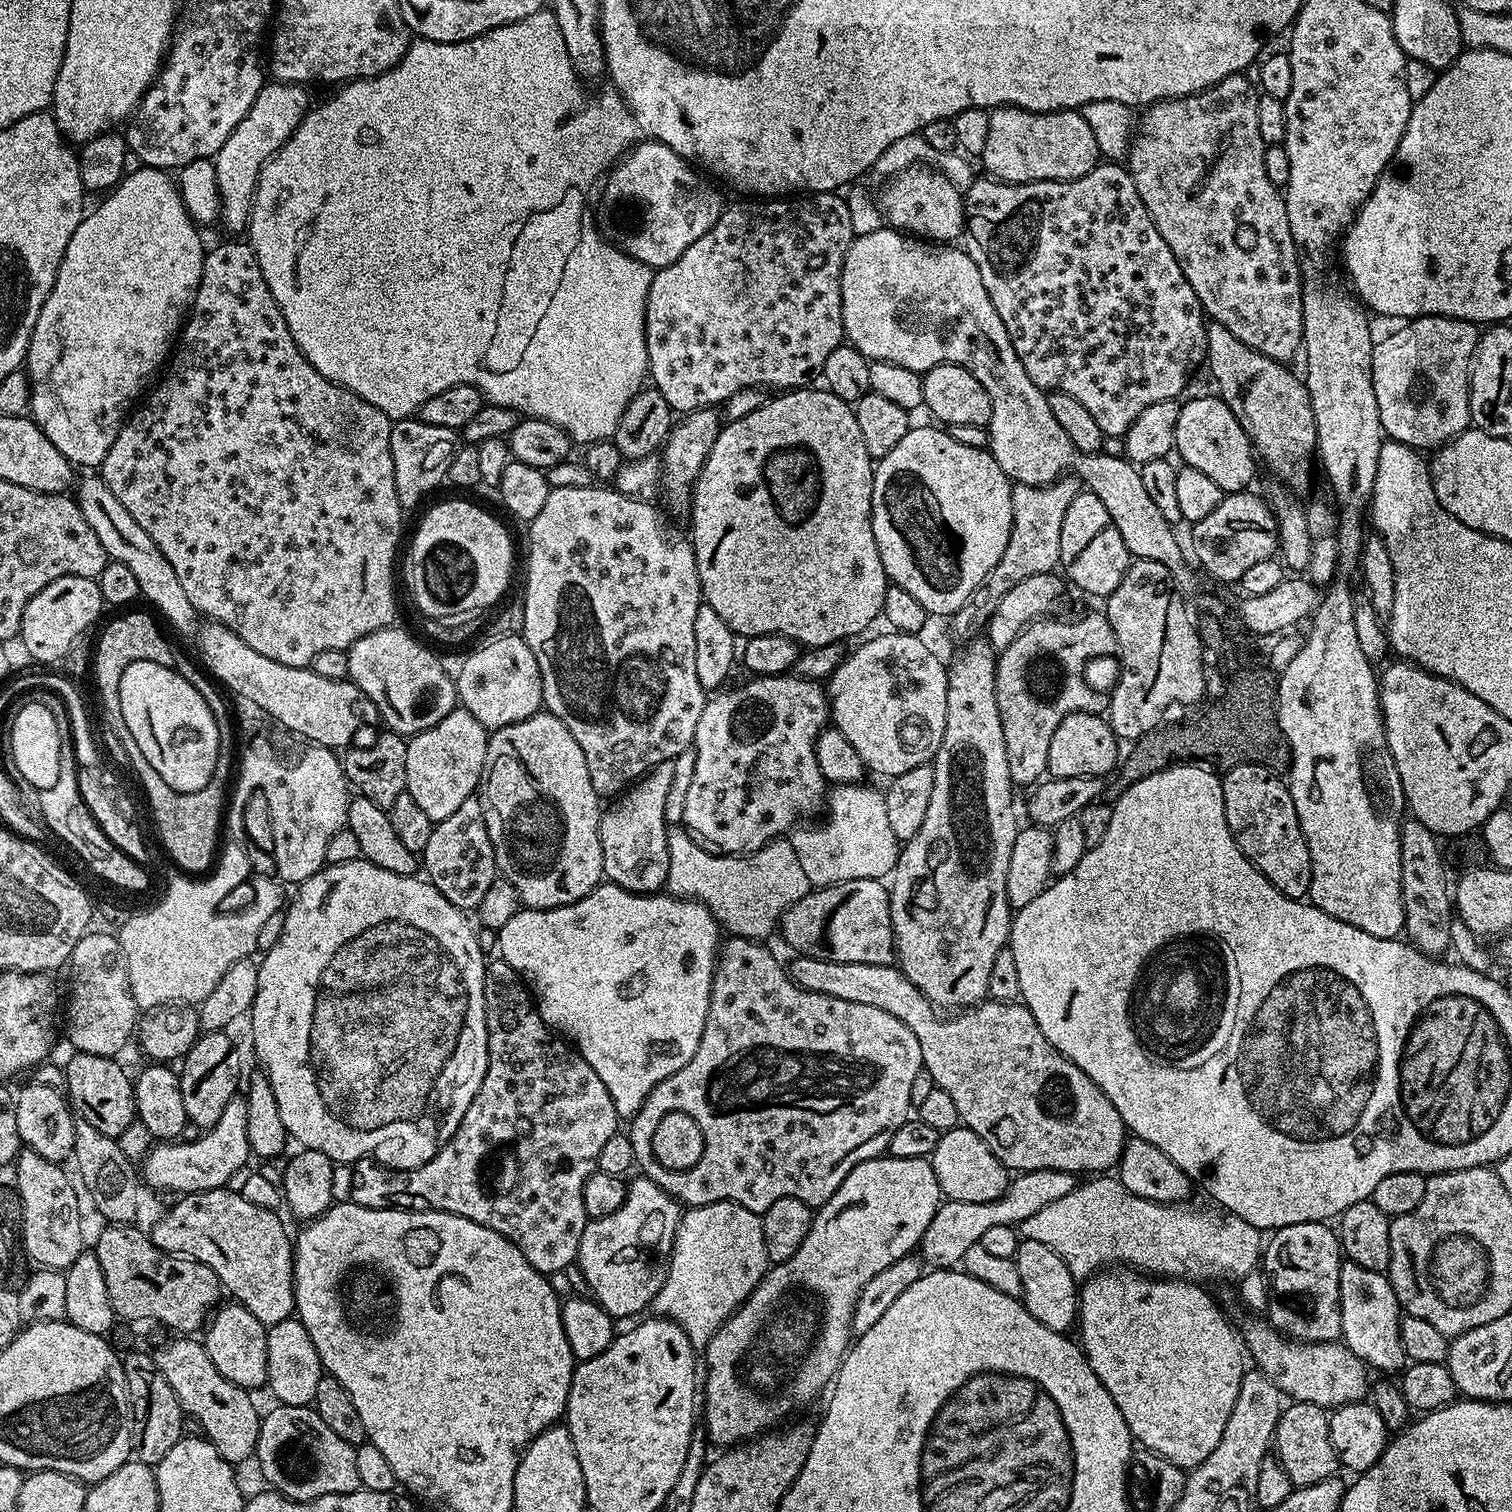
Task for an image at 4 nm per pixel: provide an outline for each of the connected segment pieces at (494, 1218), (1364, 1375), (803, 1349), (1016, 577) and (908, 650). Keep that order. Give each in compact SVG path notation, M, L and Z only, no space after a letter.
M502 958L489 959L484 970L484 1013L486 1014L486 1026L488 1027L488 1069L482 1078L482 1086L478 1086L478 1094L474 1094L474 1102L466 1110L462 1118L459 1130L454 1133L452 1139L440 1149L439 1154L430 1162L426 1162L421 1168L397 1170L395 1167L383 1168L375 1164L375 1159L365 1158L355 1161L351 1165L353 1174L353 1190L351 1203L358 1206L366 1206L374 1210L383 1208L402 1208L413 1212L449 1212L462 1218L470 1218L470 1222L478 1222L490 1230L506 1237L511 1244L516 1244L524 1252L526 1262L534 1266L534 1270L545 1274L560 1272L577 1263L580 1255L580 1243L584 1227L587 1226L590 1217L586 1214L586 1202L582 1202L582 1194L586 1182L597 1171L596 1163L598 1154L603 1144L618 1130L618 1117L614 1110L614 1102L610 1098L610 1090L602 1086L602 1078L590 1070L590 1062L586 1062L579 1052L571 1044L565 1042L557 1033L549 1028L545 1020L540 1016L536 1005L523 980L517 976L514 969Z
M1252 1318L1238 1324L1243 1347L1257 1369L1280 1387L1285 1397L1301 1404L1313 1404L1335 1410L1342 1404L1359 1404L1369 1395L1370 1375L1364 1361L1359 1360L1343 1342L1301 1344L1288 1339L1264 1318Z
M881 1154L874 1160L867 1160L850 1174L838 1186L838 1190L827 1200L825 1204L815 1209L812 1217L812 1229L810 1234L806 1234L806 1242L798 1246L798 1254L781 1264L772 1264L763 1278L758 1282L755 1290L744 1299L743 1304L733 1312L732 1317L712 1335L708 1347L703 1349L702 1364L708 1367L708 1377L702 1380L702 1424L708 1427L706 1436L709 1441L720 1446L735 1446L741 1442L747 1442L761 1434L767 1433L775 1424L783 1425L795 1412L803 1410L807 1404L812 1404L820 1396L820 1391L827 1389L836 1379L836 1372L840 1369L840 1364L844 1360L850 1345L854 1340L852 1328L852 1315L855 1312L855 1304L859 1300L859 1294L869 1282L870 1278L886 1270L894 1262L898 1262L903 1256L915 1253L920 1240L926 1234L927 1227L930 1226L931 1219L942 1203L942 1193L938 1186L938 1178L934 1174L931 1163L916 1154L910 1154L906 1158L894 1158L887 1154Z
M1065 474L1052 484L1040 484L1030 486L1029 484L1013 483L1012 485L1012 533L1010 542L1006 542L1006 551L1002 553L1002 558L998 558L998 566L990 570L990 574L984 579L978 590L965 602L958 611L953 612L950 617L952 632L960 639L960 642L967 642L977 635L976 632L987 625L988 619L994 614L998 602L1012 589L1013 586L1021 584L1025 578L1030 578L1034 574L1046 574L1053 571L1060 562L1060 547L1062 546L1062 518L1066 518L1066 509L1070 507L1070 502L1082 491L1082 485L1075 475Z
M895 630L885 631L885 636L876 636L873 640L868 640L865 644L860 644L856 649L849 651L845 655L840 665L832 671L831 676L826 681L826 691L828 693L828 702L830 705L831 723L846 738L846 742L850 742L850 746L854 746L854 750L858 750L858 758L862 758L865 769L869 773L877 772L880 776L888 776L887 778L895 778L906 774L906 770L914 770L918 766L928 764L935 760L938 746L942 746L942 734L946 734L946 694L948 693L948 669L945 661L940 661L934 653L928 649L928 644L919 635L910 632L898 632Z

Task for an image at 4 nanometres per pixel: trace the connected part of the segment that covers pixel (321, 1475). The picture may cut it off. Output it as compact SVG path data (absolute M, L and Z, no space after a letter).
M277 1403L263 1413L256 1443L255 1463L260 1463L263 1483L291 1500L317 1500L326 1494L350 1494L360 1488L354 1463L356 1448L346 1443L312 1406Z

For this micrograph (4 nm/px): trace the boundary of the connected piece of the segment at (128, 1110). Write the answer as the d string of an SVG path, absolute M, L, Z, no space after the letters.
M77 1051L62 1076L68 1083L66 1096L75 1115L81 1116L103 1134L120 1137L137 1119L136 1090L131 1075L124 1073L119 1059Z

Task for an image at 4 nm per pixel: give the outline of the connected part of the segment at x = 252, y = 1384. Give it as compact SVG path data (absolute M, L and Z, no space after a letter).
M235 1302L226 1304L215 1309L203 1333L204 1349L210 1354L210 1362L218 1366L218 1374L222 1374L230 1382L245 1390L263 1389L268 1383L266 1366L268 1328L262 1322L258 1322L258 1318L254 1318L254 1314L250 1314L250 1310L246 1310L240 1304Z

